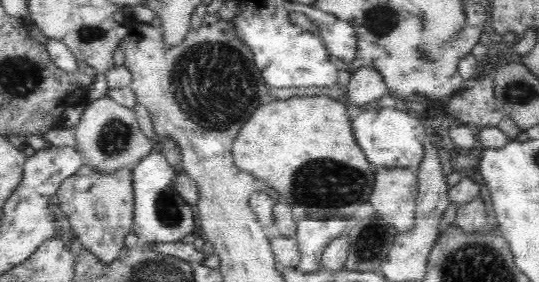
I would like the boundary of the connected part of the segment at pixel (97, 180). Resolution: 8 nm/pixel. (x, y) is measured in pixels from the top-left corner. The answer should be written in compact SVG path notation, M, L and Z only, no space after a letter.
M84 163L75 175L61 183L56 195L73 233L91 254L107 264L120 257L125 235L131 231L134 221L133 176L129 169L102 173L102 170L95 171L89 163Z

